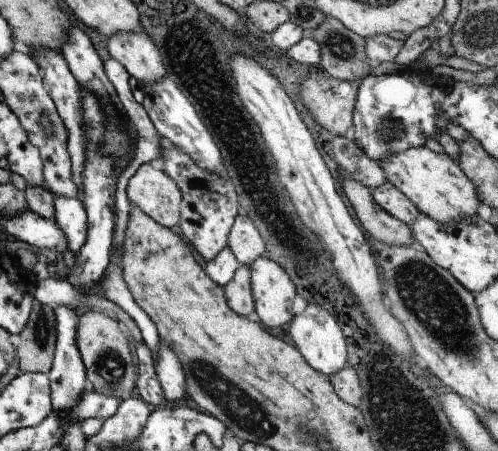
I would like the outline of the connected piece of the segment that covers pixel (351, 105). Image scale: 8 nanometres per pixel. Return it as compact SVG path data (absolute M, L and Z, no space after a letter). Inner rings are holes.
M320 71L316 75L307 73L306 80L300 84L299 106L306 106L308 112L312 112L314 120L324 130L328 130L334 136L346 136L350 126L354 125L353 113L357 100L357 92L362 78L358 80L339 80Z

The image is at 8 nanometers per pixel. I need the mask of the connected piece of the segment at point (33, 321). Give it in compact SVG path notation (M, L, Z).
M42 302L33 304L28 323L19 334L20 344L15 354L23 373L50 372L55 352L56 314Z

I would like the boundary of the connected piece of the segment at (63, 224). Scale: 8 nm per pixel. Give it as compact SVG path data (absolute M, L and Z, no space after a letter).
M54 194L54 211L56 224L66 236L68 251L77 255L88 238L88 218L83 202Z

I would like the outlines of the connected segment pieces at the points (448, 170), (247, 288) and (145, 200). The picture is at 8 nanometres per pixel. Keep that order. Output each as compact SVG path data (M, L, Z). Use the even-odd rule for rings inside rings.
M418 146L378 160L378 166L384 170L387 182L408 196L419 213L434 218L440 224L456 224L460 220L468 220L468 216L474 216L481 204L472 180L462 172L457 161L446 153Z
M248 264L240 265L232 279L223 287L230 309L246 317L250 317L250 314L255 312L250 267Z
M142 164L128 180L126 196L131 206L140 208L160 226L170 229L178 225L182 194L165 172L154 170L150 164Z

